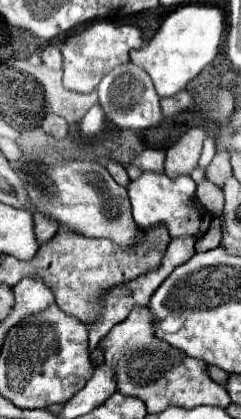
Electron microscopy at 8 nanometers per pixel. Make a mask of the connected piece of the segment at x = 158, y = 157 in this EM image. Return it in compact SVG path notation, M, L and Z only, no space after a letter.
M144 149L134 163L128 167L130 179L138 179L140 173L152 171L152 173L164 173L164 151L160 149Z

